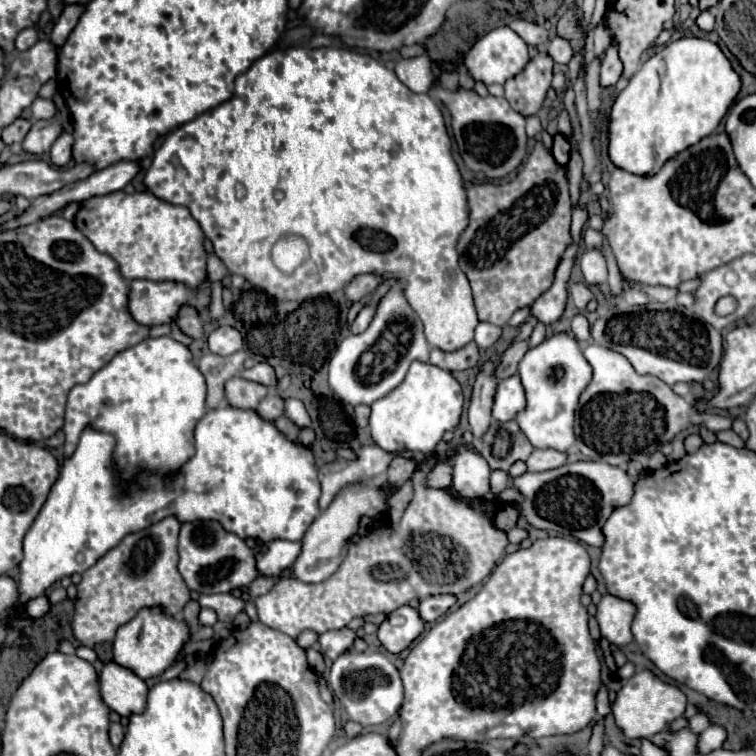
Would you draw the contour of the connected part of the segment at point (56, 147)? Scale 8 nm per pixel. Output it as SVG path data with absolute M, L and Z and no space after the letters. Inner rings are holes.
M63 133L51 147L51 163L57 167L63 167L71 161L71 149L73 149L73 135Z

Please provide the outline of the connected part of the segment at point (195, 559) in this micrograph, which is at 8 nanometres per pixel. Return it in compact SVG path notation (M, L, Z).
M189 521L189 523L183 523L181 535L179 535L179 573L191 591L229 593L231 589L247 587L257 577L257 567L255 567L255 555L245 545L245 541L235 533L225 531L219 525L219 521Z

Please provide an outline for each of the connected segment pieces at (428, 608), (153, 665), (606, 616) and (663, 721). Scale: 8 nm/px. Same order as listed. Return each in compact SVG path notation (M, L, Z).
M431 595L421 601L419 615L423 621L437 621L455 605L455 601L457 601L455 595Z
M141 609L129 623L125 623L113 641L113 661L133 669L141 679L159 677L167 667L173 665L177 653L189 639L185 623L167 617L161 609Z
M609 593L603 595L597 605L597 621L601 627L601 635L617 647L625 647L627 643L633 641L631 633L633 617L635 617L635 603L623 601Z
M643 669L625 681L611 709L615 715L615 723L623 729L625 737L643 739L663 731L667 723L673 723L677 717L685 713L685 707L687 707L687 697L679 687L665 683L649 669Z

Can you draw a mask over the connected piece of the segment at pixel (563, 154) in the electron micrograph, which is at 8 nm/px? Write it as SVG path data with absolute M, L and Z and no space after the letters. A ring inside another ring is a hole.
M557 133L555 137L553 137L553 157L557 159L557 163L561 163L561 165L565 165L567 161L569 161L569 151L571 151L571 143L569 143L569 139L563 135L563 133Z

